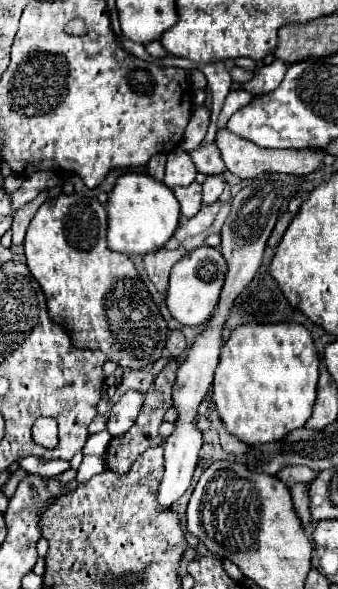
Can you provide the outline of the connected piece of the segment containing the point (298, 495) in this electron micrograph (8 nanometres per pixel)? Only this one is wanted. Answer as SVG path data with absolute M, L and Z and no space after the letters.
M296 483L290 487L290 493L292 493L292 501L294 501L294 507L296 507L296 513L298 517L302 519L302 525L308 525L310 521L310 511L308 511L308 489L304 483Z

